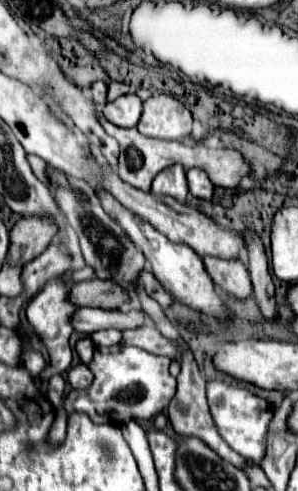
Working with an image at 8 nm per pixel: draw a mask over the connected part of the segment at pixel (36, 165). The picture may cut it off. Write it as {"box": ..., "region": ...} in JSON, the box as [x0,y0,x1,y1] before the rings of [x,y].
{"box":[27,155,49,185],"region":[[[27,155],[27,161],[29,161],[33,173],[35,173],[45,185],[49,185],[49,181],[45,179],[45,177],[47,177],[47,175],[45,175],[45,161],[43,161],[41,157],[35,157],[35,155]]]}

